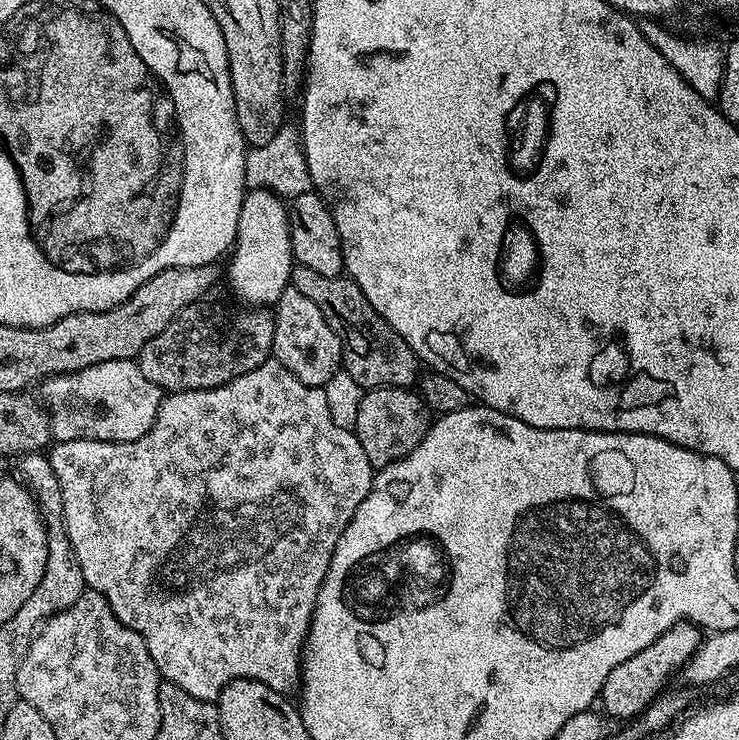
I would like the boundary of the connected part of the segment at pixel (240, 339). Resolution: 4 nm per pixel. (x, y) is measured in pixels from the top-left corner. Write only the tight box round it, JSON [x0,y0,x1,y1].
[138,302,274,393]

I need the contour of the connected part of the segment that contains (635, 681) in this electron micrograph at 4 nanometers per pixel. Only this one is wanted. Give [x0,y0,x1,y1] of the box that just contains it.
[598,622,701,722]

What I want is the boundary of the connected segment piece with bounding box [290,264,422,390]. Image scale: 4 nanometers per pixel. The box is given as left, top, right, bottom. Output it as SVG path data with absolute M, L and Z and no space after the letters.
M296 264L290 284L302 290L302 294L322 310L326 322L338 333L340 345L344 347L343 371L348 372L360 388L408 388L417 383L422 364L416 351L366 302L362 290L351 278L317 274L310 266Z

